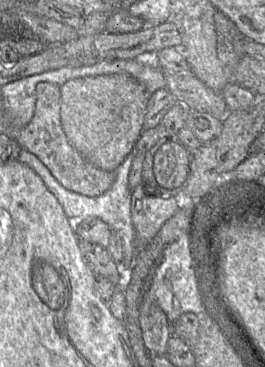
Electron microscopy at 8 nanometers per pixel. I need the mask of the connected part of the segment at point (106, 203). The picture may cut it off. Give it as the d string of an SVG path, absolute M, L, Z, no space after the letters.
M21 148L20 155L18 157L20 162L32 168L41 177L47 188L57 198L66 216L71 219L72 223L75 223L74 221L80 219L85 219L87 217L93 216L100 218L110 227L112 231L116 231L119 234L123 243L123 260L119 265L123 271L127 271L127 267L132 262L133 253L138 247L138 237L136 235L136 231L131 219L131 191L128 184L129 172L134 155L135 152L133 151L127 155L121 165L114 172L115 180L112 186L105 193L96 197L88 197L66 189L57 181L50 170L46 167L46 165L44 165L44 163L36 155L29 152L28 150Z

